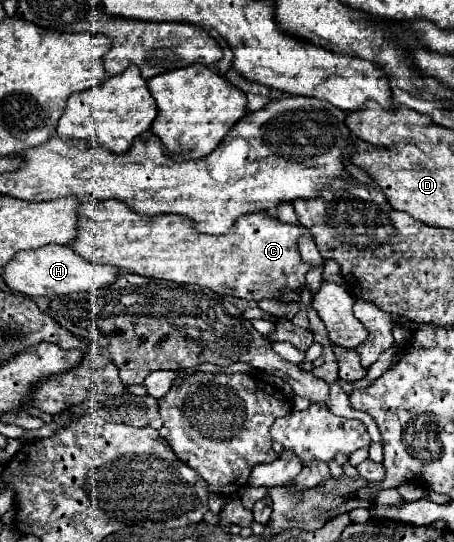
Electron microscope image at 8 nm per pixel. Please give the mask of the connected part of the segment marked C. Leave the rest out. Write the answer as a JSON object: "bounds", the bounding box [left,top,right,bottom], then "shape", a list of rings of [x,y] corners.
{"bounds":[70,200,312,300],"shape":[[[106,200],[86,202],[80,208],[78,238],[70,246],[90,262],[112,264],[120,270],[178,284],[198,284],[218,296],[278,300],[282,290],[300,290],[306,284],[304,276],[312,264],[304,262],[298,252],[298,240],[304,234],[308,234],[308,228],[302,224],[286,224],[258,212],[254,216],[242,216],[234,224],[234,232],[210,236],[198,232],[188,216],[144,216],[122,200]]]}

